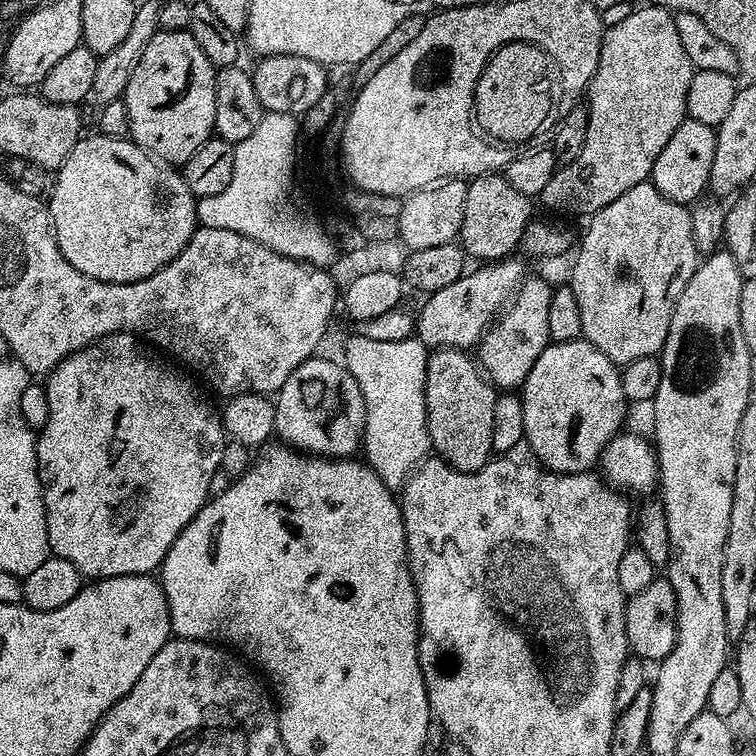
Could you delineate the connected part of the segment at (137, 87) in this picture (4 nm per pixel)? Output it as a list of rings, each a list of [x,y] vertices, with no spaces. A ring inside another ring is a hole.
[[[157,30],[144,44],[142,58],[122,97],[130,114],[128,136],[157,160],[182,166],[215,133],[215,76],[210,58],[198,50],[191,32]]]

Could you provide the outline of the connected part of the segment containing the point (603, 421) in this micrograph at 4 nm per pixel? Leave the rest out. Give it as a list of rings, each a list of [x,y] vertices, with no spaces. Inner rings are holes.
[[[583,338],[561,344],[549,343],[548,347],[542,350],[542,354],[538,354],[538,362],[534,362],[522,385],[522,418],[527,447],[532,447],[533,454],[537,456],[535,459],[547,471],[565,474],[589,471],[599,461],[604,447],[625,427],[623,424],[626,401],[620,373],[621,369],[613,360],[606,358],[602,350],[598,350]]]

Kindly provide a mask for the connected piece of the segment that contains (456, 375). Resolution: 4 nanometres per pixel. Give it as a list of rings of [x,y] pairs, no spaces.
[[[442,348],[433,351],[428,357],[428,373],[424,394],[428,411],[428,438],[435,455],[457,472],[477,472],[487,464],[492,451],[494,432],[494,406],[498,395],[497,389],[486,379],[477,361],[472,360],[467,351],[458,348]]]

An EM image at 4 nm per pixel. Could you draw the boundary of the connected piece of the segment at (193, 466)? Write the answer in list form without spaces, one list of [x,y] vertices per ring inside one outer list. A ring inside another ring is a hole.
[[[116,332],[113,336],[104,336],[89,348],[68,356],[46,376],[44,389],[46,398],[50,401],[50,418],[46,418],[46,426],[39,429],[36,437],[36,457],[40,484],[44,488],[48,547],[51,555],[70,562],[84,578],[142,576],[155,573],[166,558],[174,538],[182,534],[182,530],[192,521],[194,514],[198,514],[202,505],[208,503],[210,493],[213,491],[212,479],[215,478],[216,471],[224,460],[226,433],[223,419],[218,415],[217,409],[215,412],[196,393],[195,386],[182,373],[175,372],[168,364],[163,364],[159,360],[161,359],[159,355],[156,357],[144,352],[143,347],[145,348],[145,345],[129,332]]]

